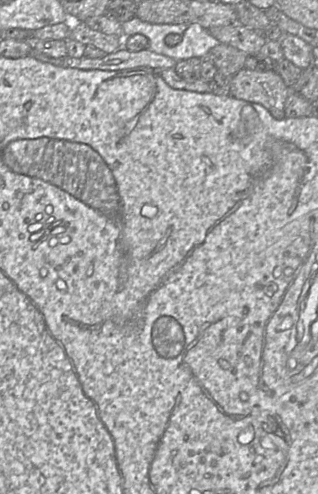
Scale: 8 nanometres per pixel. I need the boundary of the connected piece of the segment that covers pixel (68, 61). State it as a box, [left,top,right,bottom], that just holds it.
[29,47,177,70]

